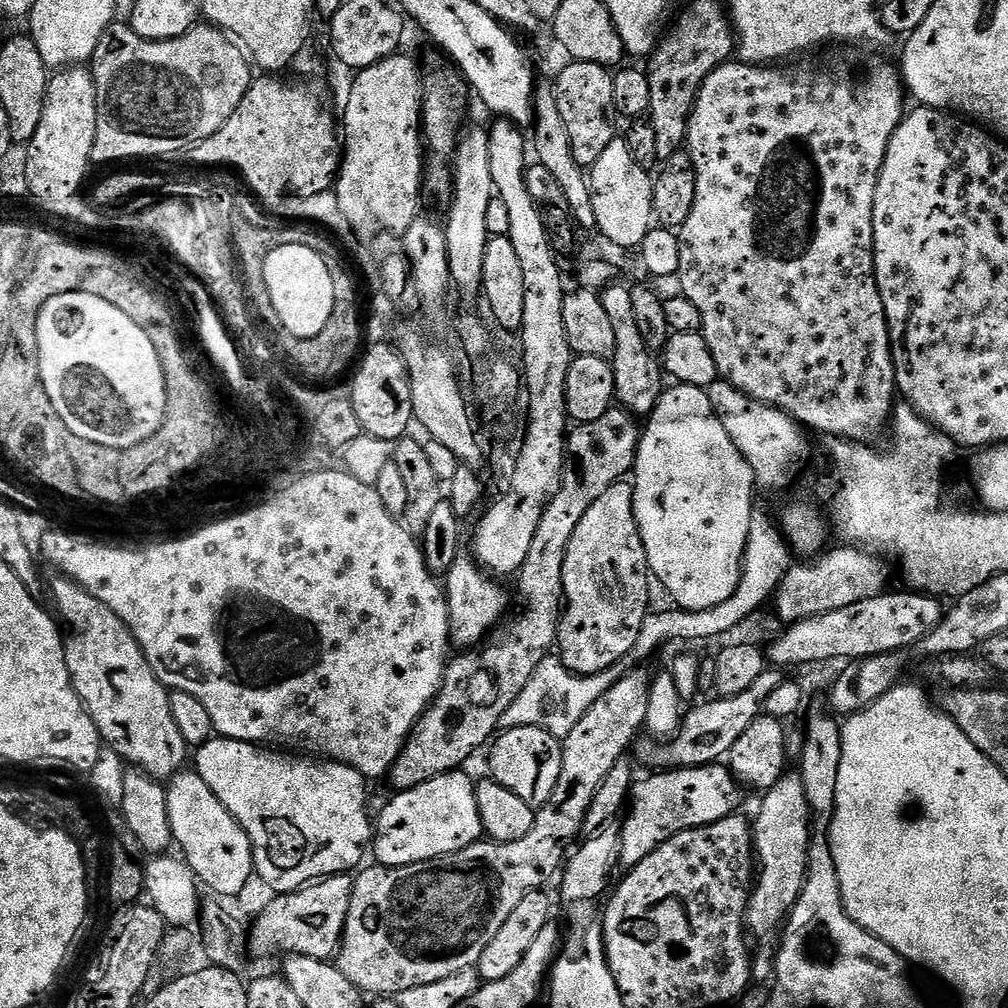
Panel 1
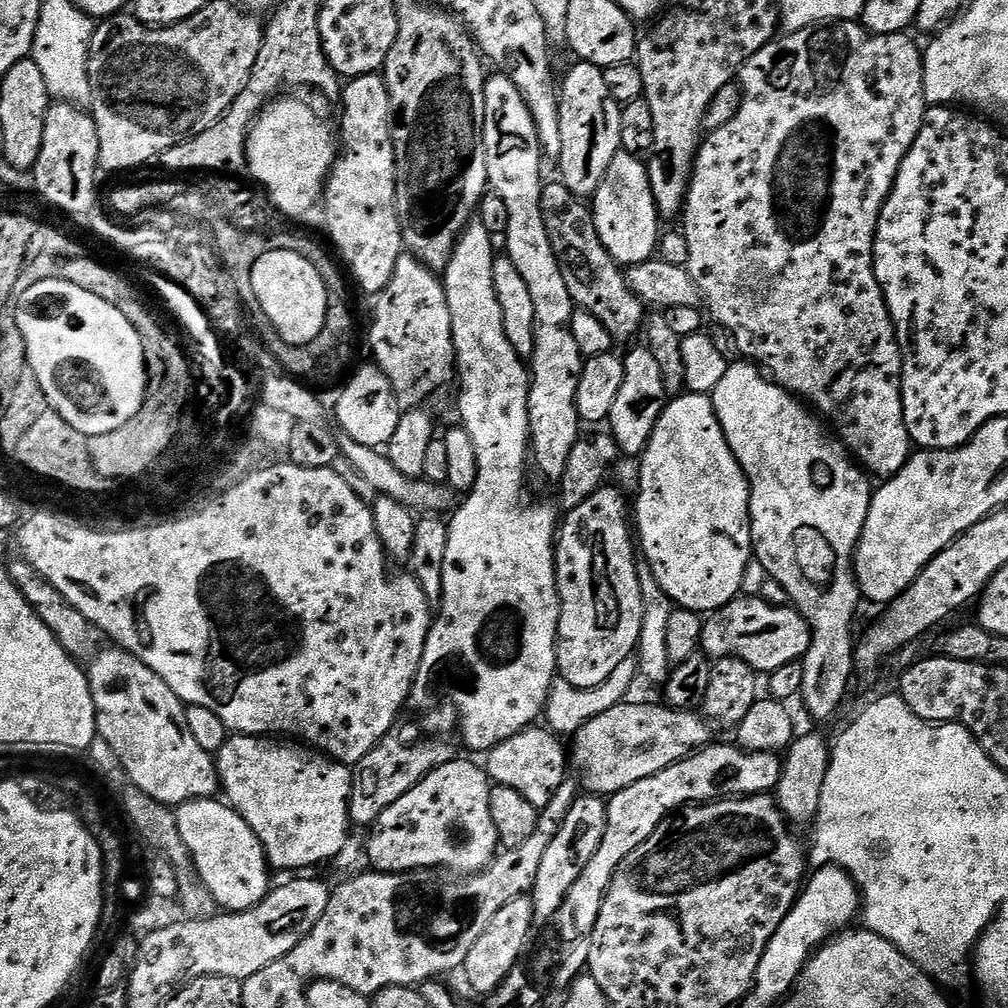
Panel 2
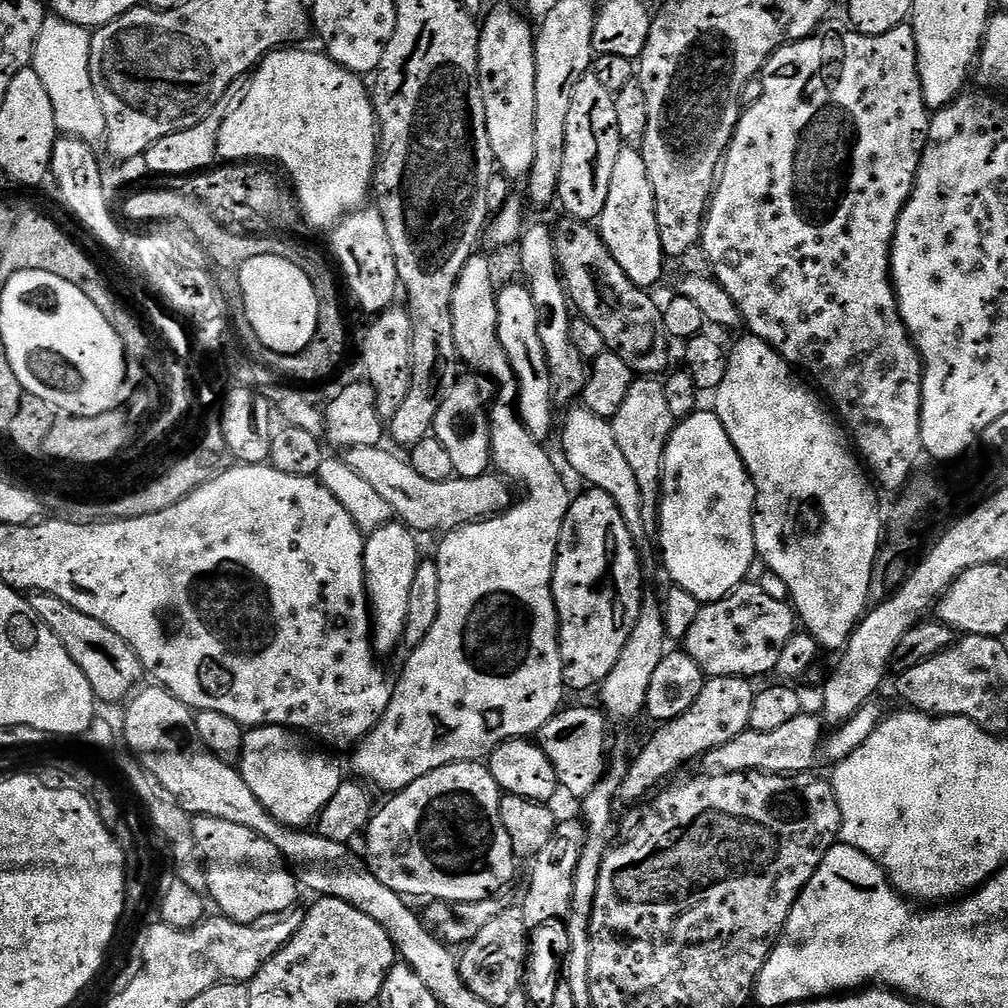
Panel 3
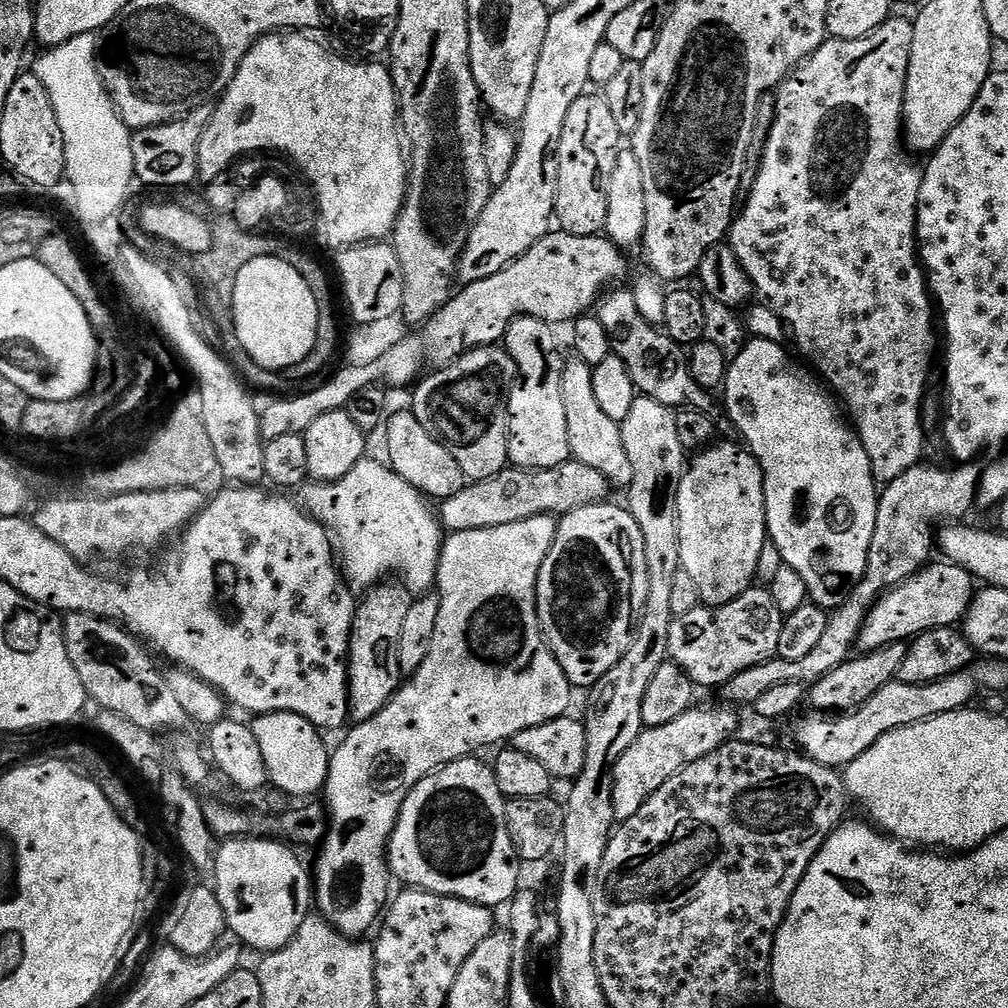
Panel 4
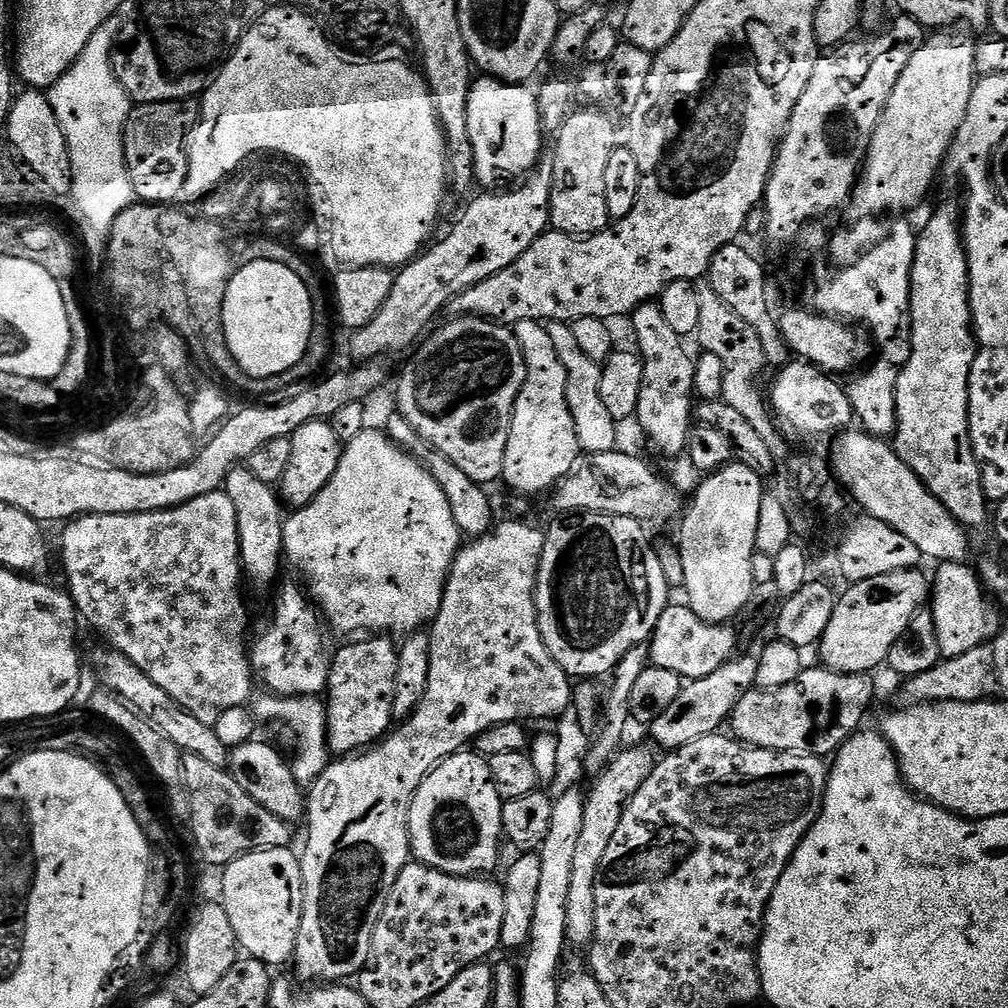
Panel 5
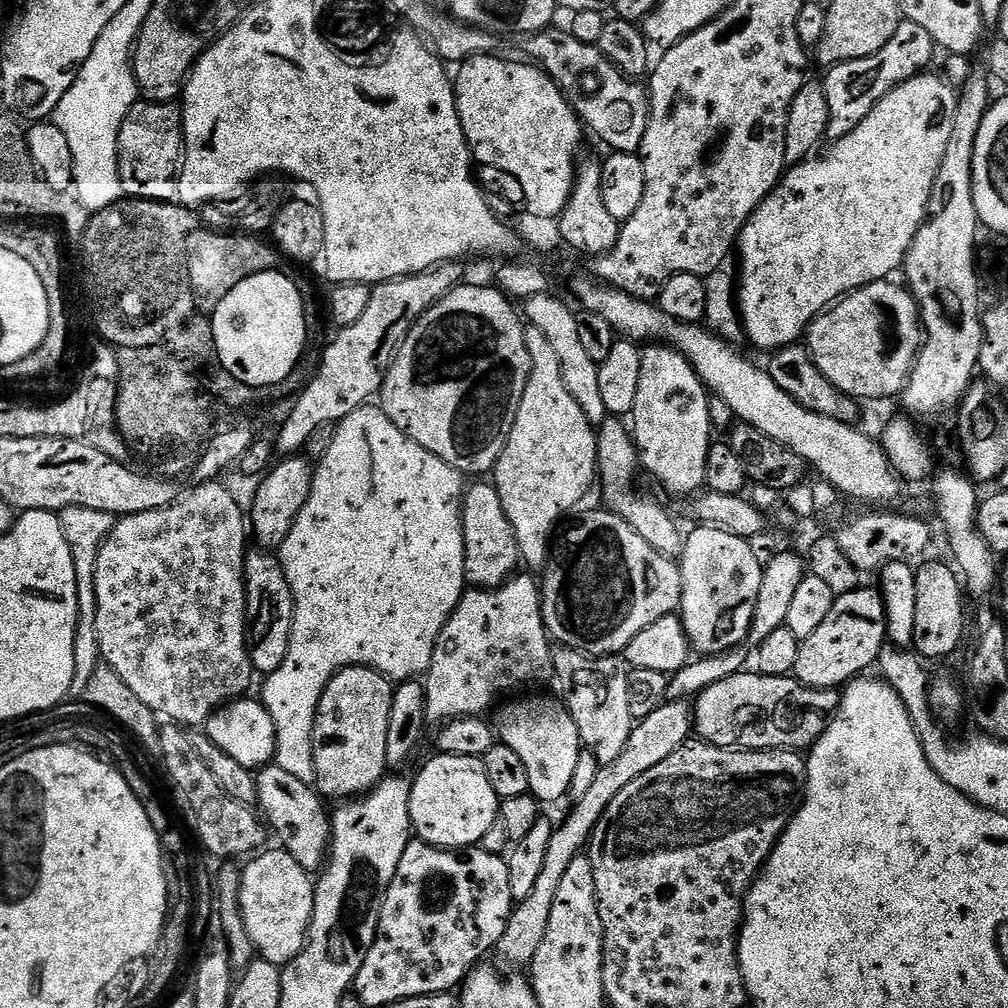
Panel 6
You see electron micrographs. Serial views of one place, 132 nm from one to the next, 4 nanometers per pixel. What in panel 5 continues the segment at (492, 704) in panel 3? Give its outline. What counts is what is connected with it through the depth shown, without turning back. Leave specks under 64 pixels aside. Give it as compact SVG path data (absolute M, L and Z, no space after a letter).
M508 520L505 524L497 523L492 531L484 536L477 536L471 542L465 543L456 554L456 561L448 571L448 581L444 587L442 606L438 610L436 619L430 625L431 644L429 646L429 684L426 686L425 697L421 704L413 710L407 720L397 723L388 735L371 748L365 748L359 754L342 756L333 759L326 770L306 792L306 825L308 824L308 837L304 840L304 852L299 853L302 882L304 883L304 901L302 902L302 922L298 926L296 939L296 955L294 965L296 972L304 982L344 982L352 976L359 977L368 966L368 959L372 956L372 939L374 926L378 926L378 918L386 906L386 898L398 882L398 874L410 863L410 841L408 838L408 815L414 794L424 777L440 764L447 756L467 749L490 726L495 724L515 724L529 722L528 720L548 720L557 718L568 708L572 707L573 681L567 672L564 672L554 662L554 658L546 650L540 627L536 621L536 575L540 569L540 559L544 549L544 532L536 529L532 524L523 524L520 520Z

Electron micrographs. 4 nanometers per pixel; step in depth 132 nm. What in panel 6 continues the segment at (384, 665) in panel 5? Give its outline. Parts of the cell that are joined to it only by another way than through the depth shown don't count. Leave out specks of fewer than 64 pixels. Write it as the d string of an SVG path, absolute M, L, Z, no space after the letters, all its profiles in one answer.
M343 668L326 686L312 735L314 787L321 797L347 802L371 792L385 779L389 771L386 729L390 727L393 691L393 681L372 668Z

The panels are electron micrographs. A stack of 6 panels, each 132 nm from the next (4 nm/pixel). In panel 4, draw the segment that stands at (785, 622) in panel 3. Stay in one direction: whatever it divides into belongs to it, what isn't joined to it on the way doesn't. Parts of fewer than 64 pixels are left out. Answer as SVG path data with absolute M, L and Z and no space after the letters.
M764 586L747 588L741 596L725 604L701 606L690 610L690 614L675 617L670 626L668 655L671 663L677 664L691 678L693 685L719 689L736 674L756 667L777 657L778 638L782 635L785 615L774 604L769 589Z

